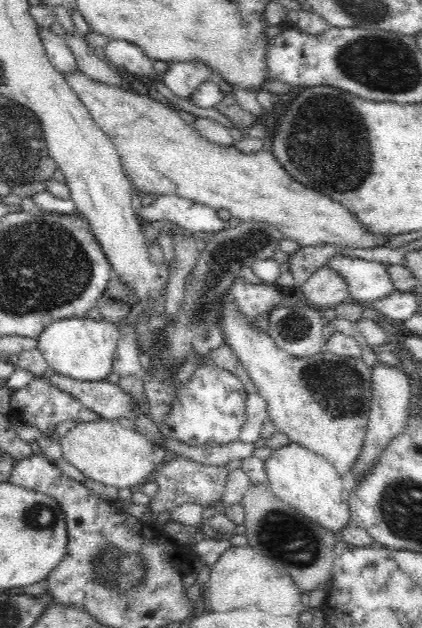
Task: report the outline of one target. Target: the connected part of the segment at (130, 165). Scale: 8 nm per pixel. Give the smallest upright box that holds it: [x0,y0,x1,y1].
[60,68,388,248]

